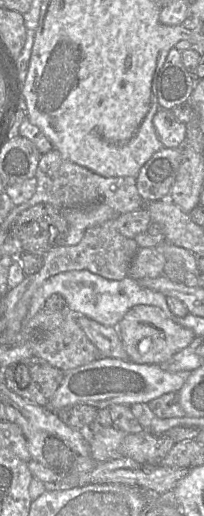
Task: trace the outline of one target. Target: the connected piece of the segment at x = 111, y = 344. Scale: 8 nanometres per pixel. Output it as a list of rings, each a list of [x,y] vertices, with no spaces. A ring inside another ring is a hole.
[[[77,315],[77,323],[95,345],[100,357],[127,360],[127,353],[116,327],[105,326],[87,316]]]

